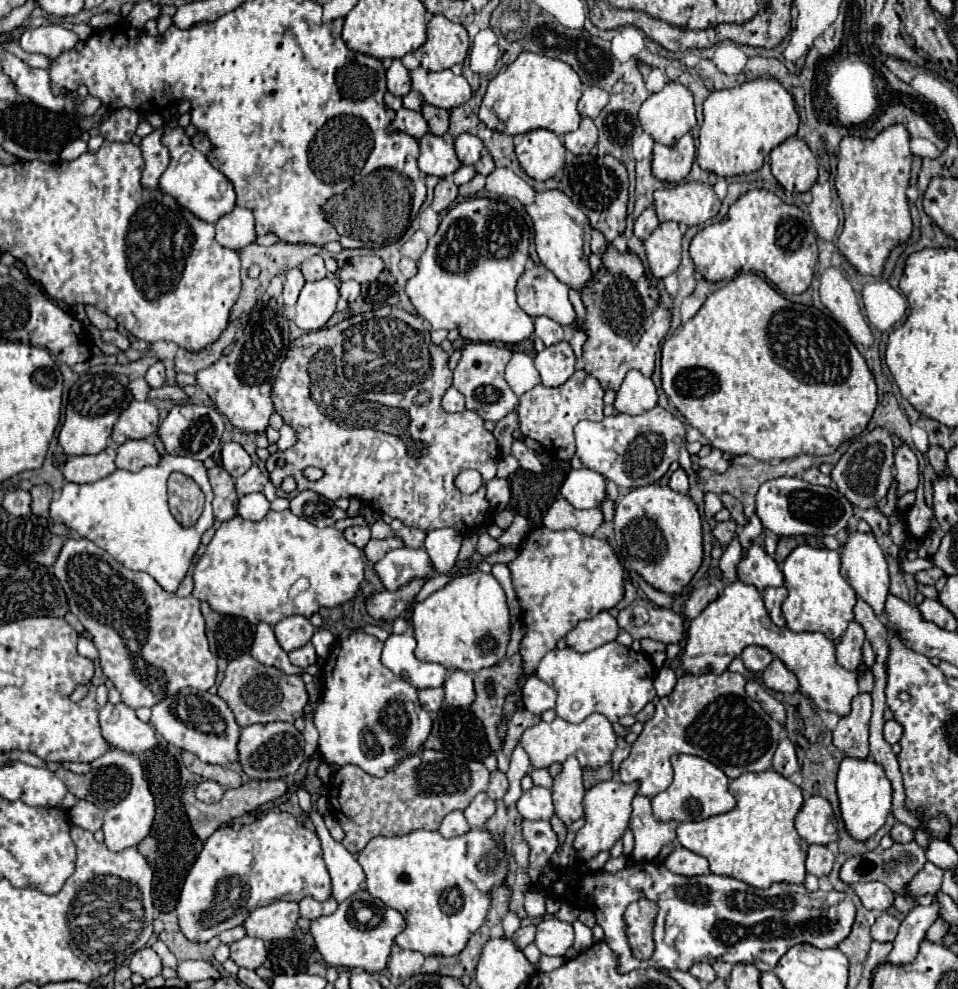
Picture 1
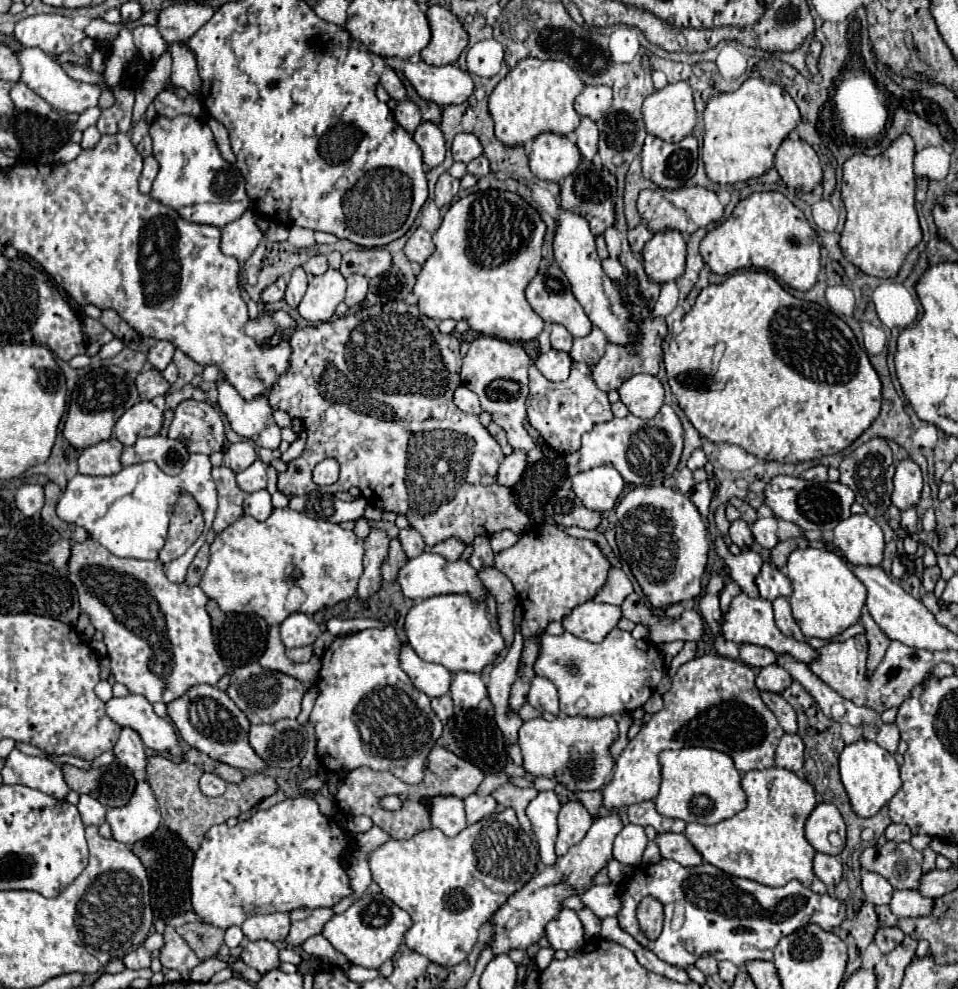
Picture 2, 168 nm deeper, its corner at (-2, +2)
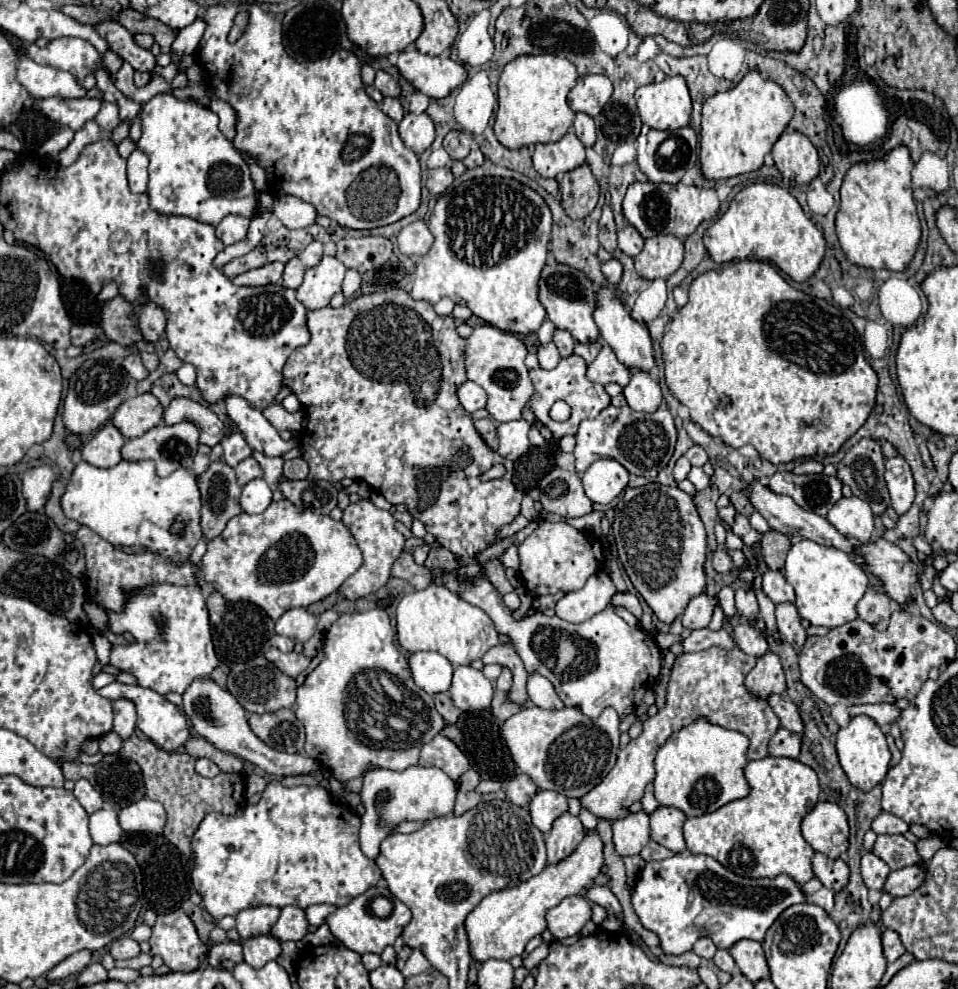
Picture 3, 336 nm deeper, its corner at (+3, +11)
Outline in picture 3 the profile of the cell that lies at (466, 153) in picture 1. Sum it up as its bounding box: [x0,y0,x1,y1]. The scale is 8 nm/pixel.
[443,130,473,160]

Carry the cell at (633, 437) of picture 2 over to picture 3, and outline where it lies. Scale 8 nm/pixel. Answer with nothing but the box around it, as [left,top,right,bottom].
[575,406,677,480]

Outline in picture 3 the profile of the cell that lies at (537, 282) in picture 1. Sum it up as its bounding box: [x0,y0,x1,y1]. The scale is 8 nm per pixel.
[539,264,599,344]

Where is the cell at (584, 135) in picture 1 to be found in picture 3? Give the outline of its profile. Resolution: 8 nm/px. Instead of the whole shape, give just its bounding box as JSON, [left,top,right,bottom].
[573,114,595,146]

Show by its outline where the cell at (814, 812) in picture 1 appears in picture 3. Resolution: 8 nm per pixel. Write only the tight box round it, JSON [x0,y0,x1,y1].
[803,802,849,858]

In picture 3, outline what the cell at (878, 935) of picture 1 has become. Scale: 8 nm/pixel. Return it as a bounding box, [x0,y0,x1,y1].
[883,930,905,962]

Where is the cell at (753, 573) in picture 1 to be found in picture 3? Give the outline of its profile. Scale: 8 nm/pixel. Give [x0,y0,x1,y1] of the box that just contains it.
[763,570,795,604]

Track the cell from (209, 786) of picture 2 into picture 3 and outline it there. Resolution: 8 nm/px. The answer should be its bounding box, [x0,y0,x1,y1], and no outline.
[195,758,221,778]

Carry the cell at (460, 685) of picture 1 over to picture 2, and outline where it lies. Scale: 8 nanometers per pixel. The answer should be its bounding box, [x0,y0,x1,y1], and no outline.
[450,671,488,709]

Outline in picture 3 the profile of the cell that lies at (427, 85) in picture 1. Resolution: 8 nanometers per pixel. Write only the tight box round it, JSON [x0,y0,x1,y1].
[395,48,467,98]

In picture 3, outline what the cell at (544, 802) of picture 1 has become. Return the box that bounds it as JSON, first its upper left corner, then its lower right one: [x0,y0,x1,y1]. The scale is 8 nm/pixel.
[529,790,569,834]

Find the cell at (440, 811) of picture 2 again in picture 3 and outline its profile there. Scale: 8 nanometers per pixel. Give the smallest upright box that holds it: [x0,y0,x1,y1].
[361,766,457,858]

